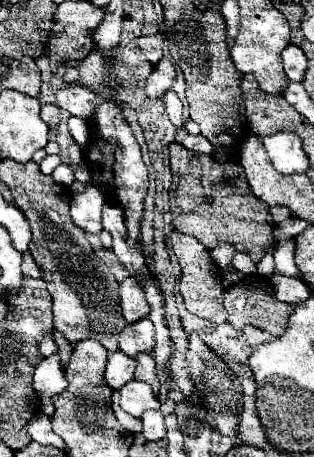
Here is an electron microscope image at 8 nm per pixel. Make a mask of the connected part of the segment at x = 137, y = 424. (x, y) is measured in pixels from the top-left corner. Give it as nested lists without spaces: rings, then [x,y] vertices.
[[[113,391],[113,393],[111,393],[111,405],[113,405],[113,413],[115,413],[115,417],[119,419],[119,423],[121,423],[127,431],[131,431],[131,433],[139,433],[139,431],[141,431],[141,419],[131,417],[129,413],[125,413],[125,411],[119,407],[117,391]]]

